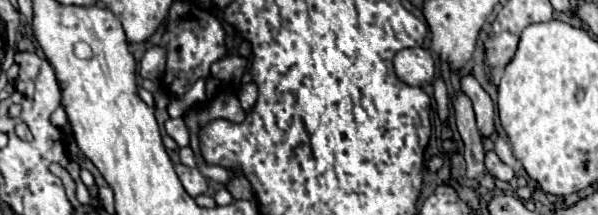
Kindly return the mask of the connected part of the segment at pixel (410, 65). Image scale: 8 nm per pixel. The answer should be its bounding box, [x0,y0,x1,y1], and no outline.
[395,46,435,88]

